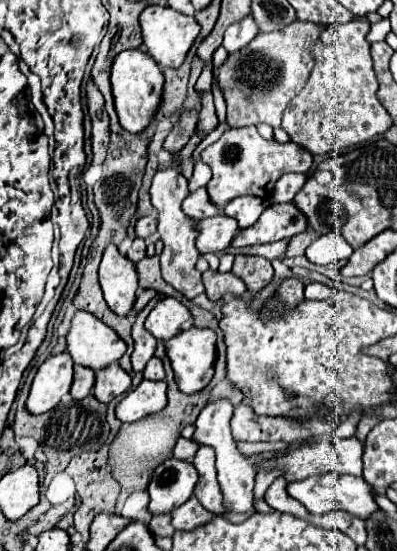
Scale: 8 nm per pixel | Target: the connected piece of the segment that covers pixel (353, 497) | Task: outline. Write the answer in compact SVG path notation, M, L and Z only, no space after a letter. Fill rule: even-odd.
M320 474L320 476L310 476L302 482L292 482L288 484L288 494L302 502L308 512L312 514L328 514L334 510L344 510L352 516L358 516L362 520L370 518L374 512L378 512L378 504L374 500L374 488L366 484L362 476L336 476L336 474Z

